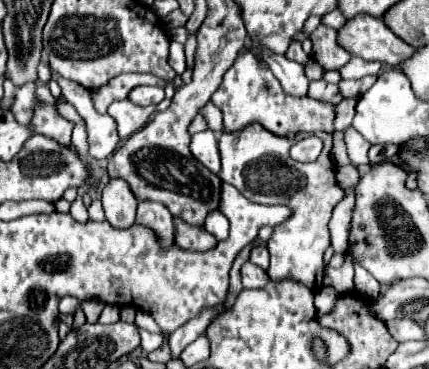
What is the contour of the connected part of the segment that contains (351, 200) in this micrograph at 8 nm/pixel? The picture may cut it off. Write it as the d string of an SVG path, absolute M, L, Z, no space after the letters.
M345 191L347 197L335 207L329 229L331 229L331 243L333 243L333 251L345 255L347 253L347 239L349 239L349 231L351 231L351 213L355 207L355 195L353 191Z

